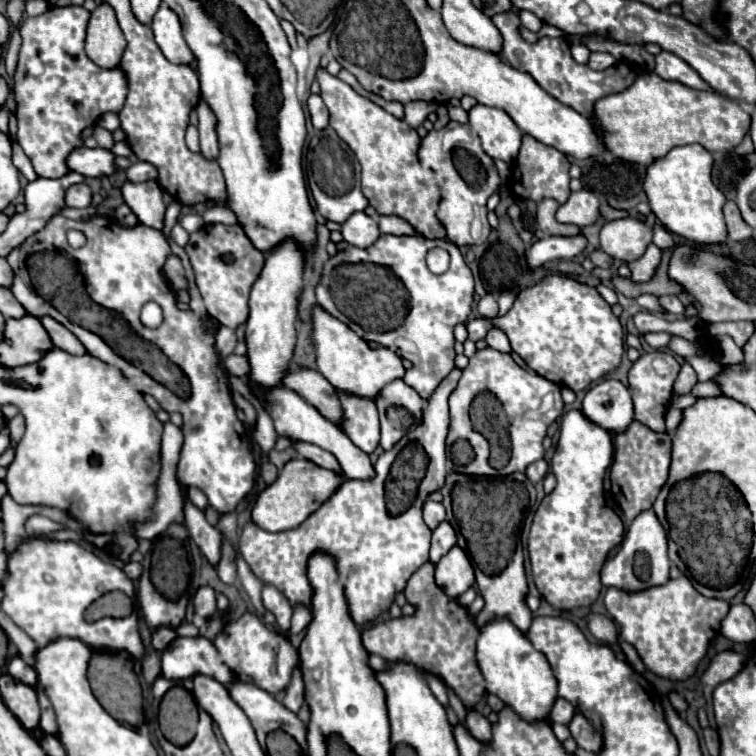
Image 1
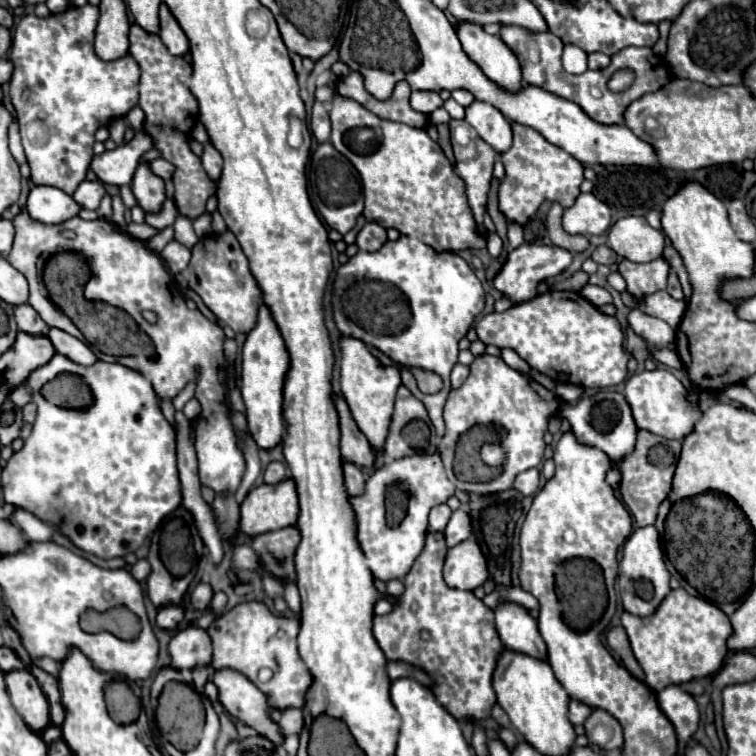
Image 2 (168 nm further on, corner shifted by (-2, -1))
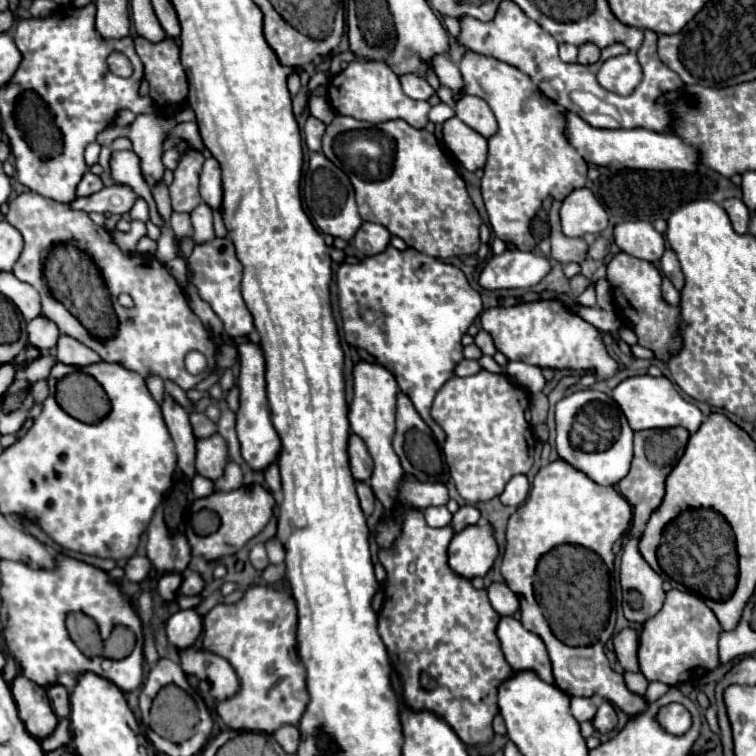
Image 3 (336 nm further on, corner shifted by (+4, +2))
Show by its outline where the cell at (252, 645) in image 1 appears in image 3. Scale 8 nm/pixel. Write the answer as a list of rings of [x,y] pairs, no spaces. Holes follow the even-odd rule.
[[[253,586],[235,604],[217,604],[203,618],[203,648],[225,658],[241,680],[241,690],[231,700],[219,702],[221,720],[233,730],[261,730],[271,734],[285,722],[297,724],[307,702],[305,666],[297,654],[297,606],[281,590]]]

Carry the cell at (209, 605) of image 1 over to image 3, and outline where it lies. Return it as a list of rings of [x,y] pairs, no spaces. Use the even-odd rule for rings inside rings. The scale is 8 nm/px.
[[[191,572],[191,574],[187,574],[187,576],[183,578],[181,594],[183,594],[183,596],[197,596],[197,594],[201,594],[203,584],[205,584],[203,578],[201,578],[197,572]]]

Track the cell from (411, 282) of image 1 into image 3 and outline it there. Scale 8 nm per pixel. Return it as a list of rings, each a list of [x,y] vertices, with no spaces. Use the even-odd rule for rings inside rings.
[[[387,246],[387,250],[379,256],[363,258],[357,264],[341,264],[337,272],[337,288],[345,340],[351,346],[365,348],[369,354],[377,358],[381,366],[385,366],[397,378],[401,392],[409,394],[421,418],[429,422],[429,428],[433,430],[437,442],[443,444],[445,432],[441,430],[441,426],[435,424],[435,420],[429,414],[429,408],[439,388],[453,376],[453,366],[459,360],[463,360],[461,336],[467,332],[471,322],[481,312],[479,292],[469,286],[465,274],[457,266],[441,262],[433,256],[423,256],[415,248],[397,250],[393,246]]]

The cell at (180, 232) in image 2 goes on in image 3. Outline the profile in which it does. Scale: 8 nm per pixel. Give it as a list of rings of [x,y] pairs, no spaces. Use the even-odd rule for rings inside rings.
[[[173,212],[171,214],[171,230],[175,232],[177,238],[191,238],[193,236],[193,226],[191,226],[191,220],[189,220],[189,214],[179,214],[179,212]]]

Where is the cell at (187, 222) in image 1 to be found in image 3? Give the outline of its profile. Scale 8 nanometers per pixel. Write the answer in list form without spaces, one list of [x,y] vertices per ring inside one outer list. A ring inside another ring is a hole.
[[[201,202],[191,212],[191,224],[193,224],[193,230],[195,230],[195,236],[193,236],[195,242],[207,242],[209,238],[215,238],[213,216],[211,216],[211,208],[207,204]]]

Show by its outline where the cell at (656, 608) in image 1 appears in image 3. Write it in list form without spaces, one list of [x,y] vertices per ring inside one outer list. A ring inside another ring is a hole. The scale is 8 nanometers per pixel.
[[[669,590],[663,608],[653,618],[641,624],[639,632],[639,670],[653,682],[659,680],[667,686],[679,686],[701,678],[719,666],[717,640],[721,624],[713,610],[697,596],[681,590]]]

